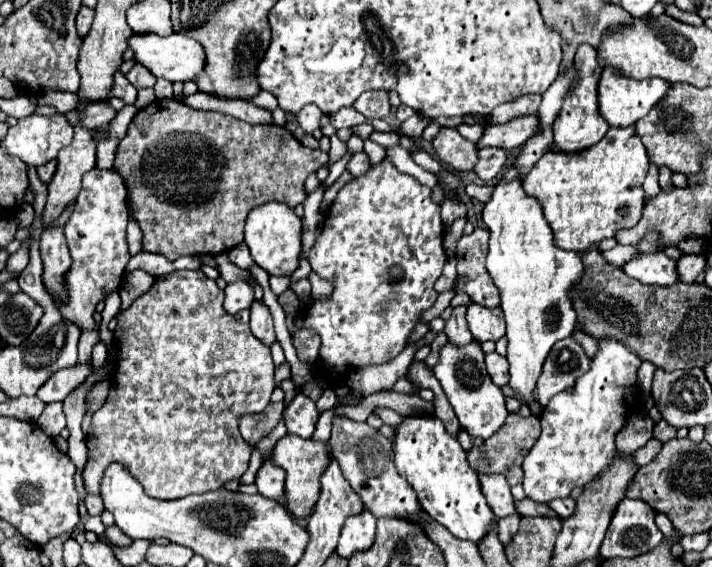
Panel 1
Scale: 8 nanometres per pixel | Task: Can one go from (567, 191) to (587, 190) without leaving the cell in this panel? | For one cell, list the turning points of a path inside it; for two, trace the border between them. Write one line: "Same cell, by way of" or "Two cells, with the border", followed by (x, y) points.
Same cell, by way of (569, 186)

